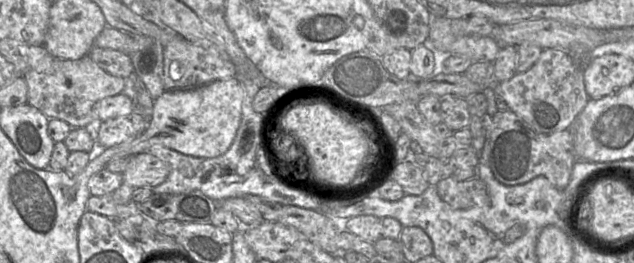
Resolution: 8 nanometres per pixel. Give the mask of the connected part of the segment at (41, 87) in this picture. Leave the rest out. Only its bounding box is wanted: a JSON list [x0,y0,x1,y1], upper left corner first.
[22,55,125,129]

